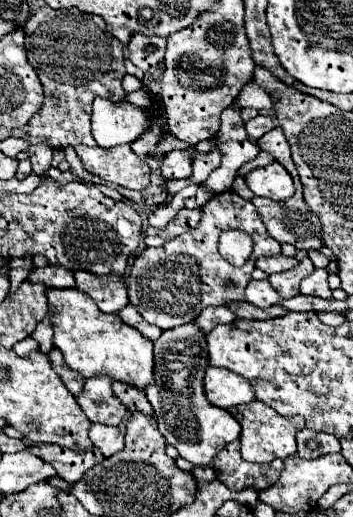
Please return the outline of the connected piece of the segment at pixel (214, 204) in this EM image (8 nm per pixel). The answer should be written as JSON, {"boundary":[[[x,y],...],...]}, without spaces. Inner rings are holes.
{"boundary":[[[234,191],[214,195],[206,205],[200,225],[188,233],[174,237],[162,247],[146,247],[136,255],[128,285],[128,299],[138,313],[160,329],[174,329],[178,325],[192,323],[196,315],[206,307],[224,305],[228,301],[244,301],[244,287],[250,281],[256,257],[278,255],[280,243],[268,235],[260,215],[252,201],[242,199]],[[226,229],[246,231],[254,241],[254,251],[242,267],[230,265],[218,253],[220,233]]]}

